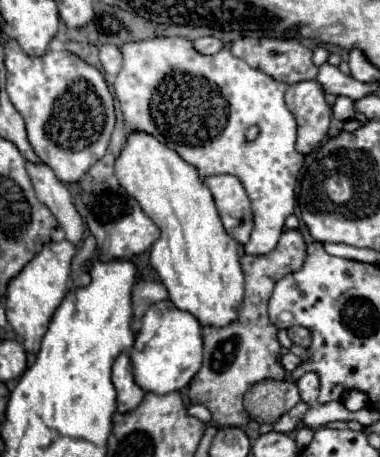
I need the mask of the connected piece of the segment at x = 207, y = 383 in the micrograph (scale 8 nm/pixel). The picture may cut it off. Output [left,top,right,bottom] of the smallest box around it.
[188,230,306,426]

